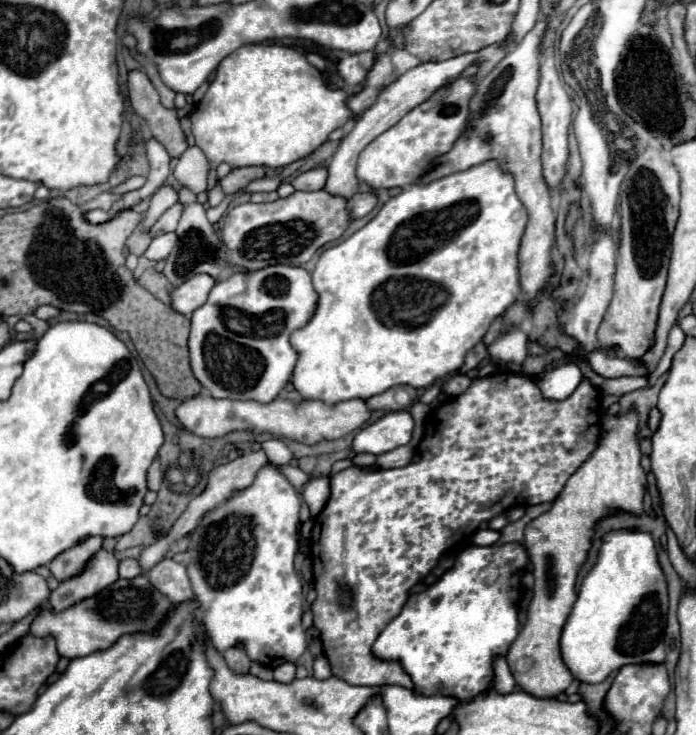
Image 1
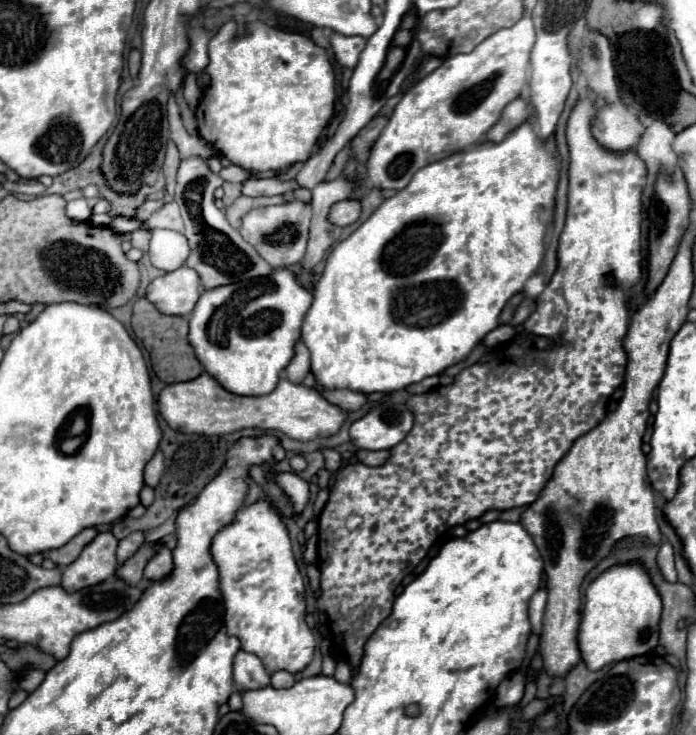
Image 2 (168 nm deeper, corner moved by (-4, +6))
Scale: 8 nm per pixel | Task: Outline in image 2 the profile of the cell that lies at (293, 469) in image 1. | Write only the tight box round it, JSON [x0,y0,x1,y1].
[117,544,153,586]

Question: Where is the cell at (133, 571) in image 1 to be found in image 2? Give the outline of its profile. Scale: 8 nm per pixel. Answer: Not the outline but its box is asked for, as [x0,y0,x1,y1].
[117,532,145,564]

